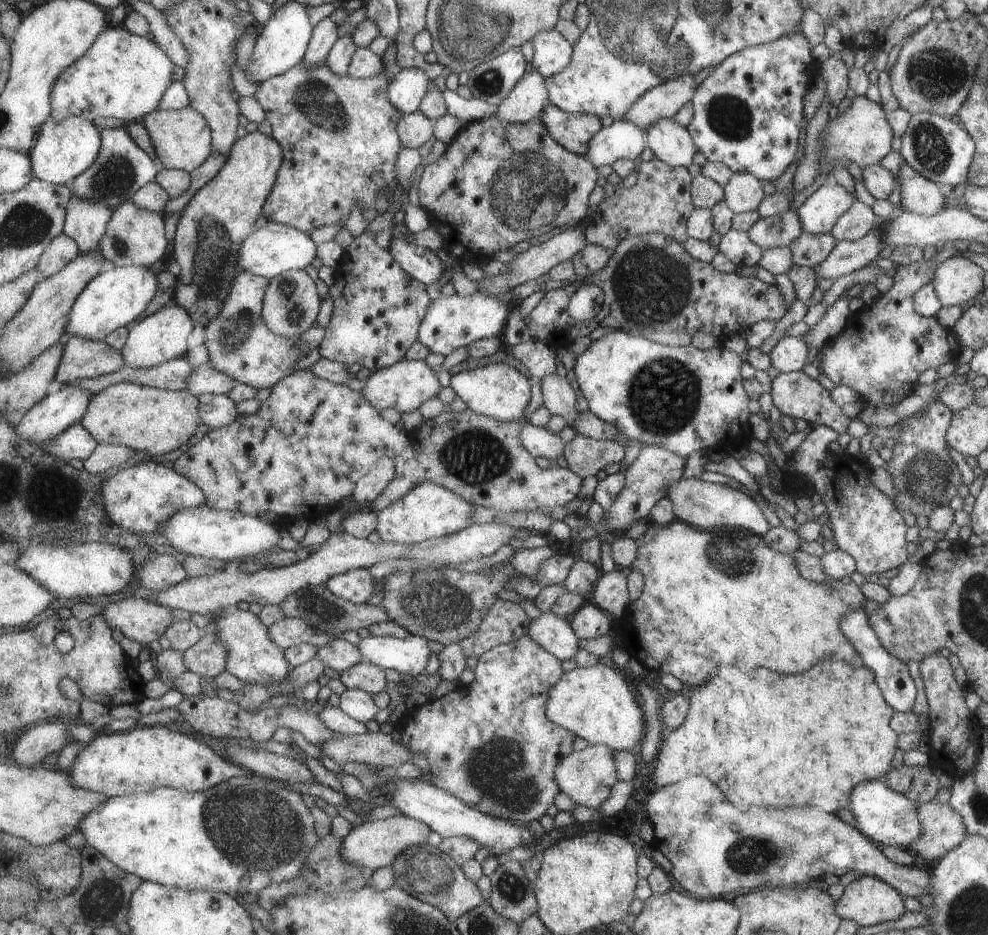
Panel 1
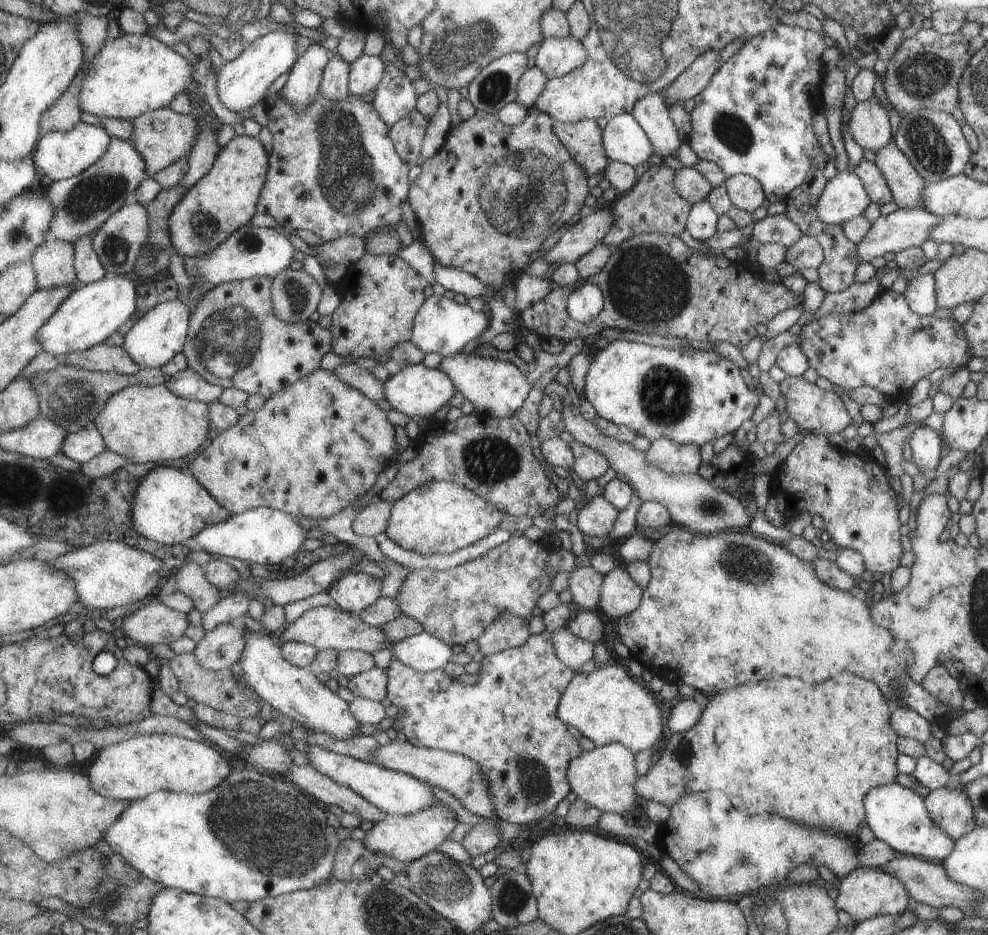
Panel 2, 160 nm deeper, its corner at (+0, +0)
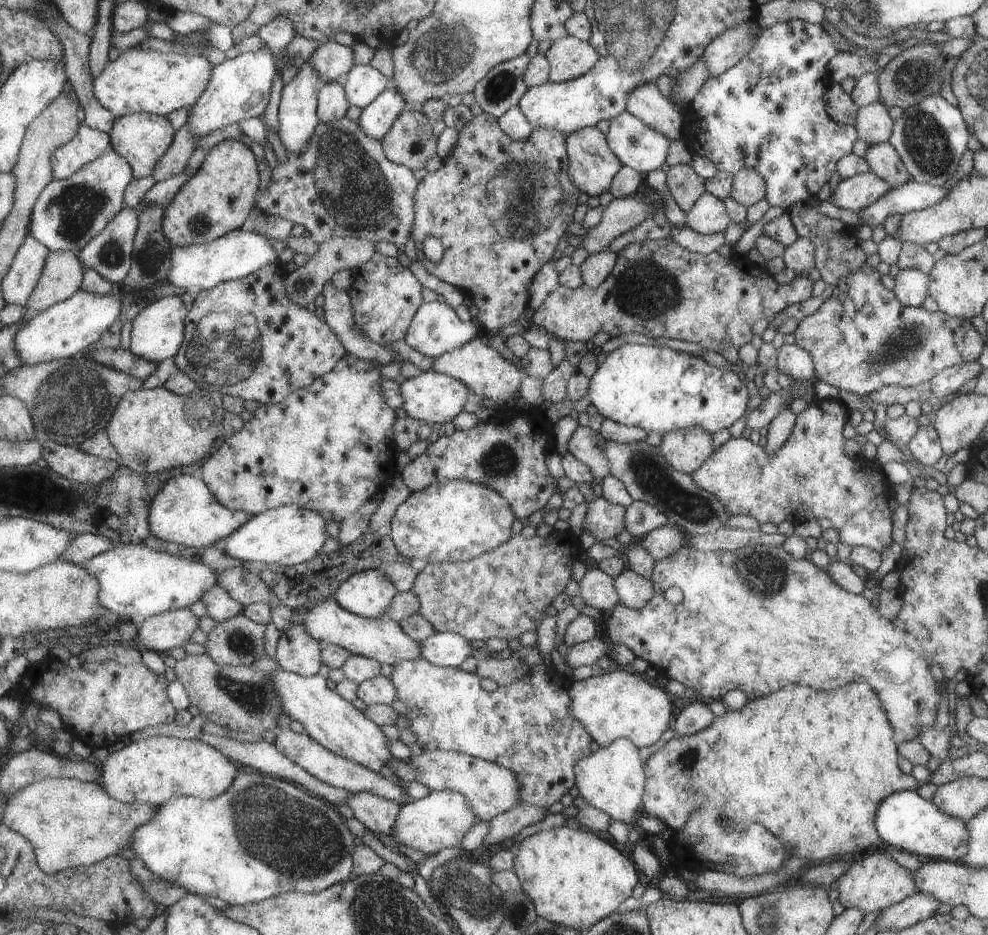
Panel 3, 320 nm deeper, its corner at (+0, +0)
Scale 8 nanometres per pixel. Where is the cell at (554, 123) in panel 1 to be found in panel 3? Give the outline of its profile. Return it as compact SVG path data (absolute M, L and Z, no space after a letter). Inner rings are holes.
M585 127L567 137L568 153L570 154L570 175L581 192L587 196L601 196L610 188L610 182L618 174L623 165L610 149L606 135L597 127Z

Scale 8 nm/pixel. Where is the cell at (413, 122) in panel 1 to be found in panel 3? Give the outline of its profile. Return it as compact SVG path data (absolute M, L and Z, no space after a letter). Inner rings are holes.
M403 111L383 137L386 155L412 171L425 168L437 156L439 138L433 132L433 124L423 111Z

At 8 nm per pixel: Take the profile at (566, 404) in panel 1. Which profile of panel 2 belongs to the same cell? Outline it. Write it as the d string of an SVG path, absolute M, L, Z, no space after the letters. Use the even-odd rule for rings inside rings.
M561 398L561 409L564 421L566 422L566 430L575 438L575 440L585 443L593 450L599 451L609 463L609 466L621 474L635 494L642 501L655 501L662 503L670 513L671 523L679 528L685 528L696 535L713 535L723 530L739 530L749 526L750 520L747 518L747 511L744 504L735 496L729 494L723 489L719 489L711 484L707 479L699 476L697 473L685 474L667 474L665 471L655 468L646 461L646 454L633 448L630 444L617 442L615 439L609 438L597 428L594 421L585 420L579 413L579 407L574 407L571 403L569 406L563 404Z

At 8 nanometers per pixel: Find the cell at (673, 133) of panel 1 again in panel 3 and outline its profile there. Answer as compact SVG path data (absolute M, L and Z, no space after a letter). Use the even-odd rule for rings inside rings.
M654 81L638 84L630 90L626 94L625 110L670 141L682 138L682 114L675 104L659 93Z

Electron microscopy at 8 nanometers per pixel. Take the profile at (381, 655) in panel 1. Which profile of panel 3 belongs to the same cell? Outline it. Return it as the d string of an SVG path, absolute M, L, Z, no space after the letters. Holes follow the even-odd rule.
M437 632L421 644L422 658L440 667L457 668L475 650L470 640L457 633Z

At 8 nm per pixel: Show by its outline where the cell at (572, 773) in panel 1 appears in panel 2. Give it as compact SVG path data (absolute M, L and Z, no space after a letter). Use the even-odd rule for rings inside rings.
M620 742L595 746L570 762L568 779L577 798L600 808L604 813L623 814L635 800L633 751Z

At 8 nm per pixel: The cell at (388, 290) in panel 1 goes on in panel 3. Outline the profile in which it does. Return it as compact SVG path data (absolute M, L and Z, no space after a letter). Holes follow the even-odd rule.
M375 253L373 258L355 272L353 286L348 290L358 329L367 338L380 345L390 345L395 340L405 340L415 314L423 302L423 283L399 258Z

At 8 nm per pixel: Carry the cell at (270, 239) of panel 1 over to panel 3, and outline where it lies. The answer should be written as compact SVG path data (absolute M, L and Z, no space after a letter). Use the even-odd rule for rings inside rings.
M235 229L217 240L200 245L174 246L172 267L166 280L181 288L213 289L219 283L249 276L265 265L277 263L277 250L257 232Z

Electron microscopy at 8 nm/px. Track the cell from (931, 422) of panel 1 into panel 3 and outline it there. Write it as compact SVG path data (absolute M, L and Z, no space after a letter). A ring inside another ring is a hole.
M921 425L906 442L909 454L923 466L931 466L941 458L941 446L933 425Z

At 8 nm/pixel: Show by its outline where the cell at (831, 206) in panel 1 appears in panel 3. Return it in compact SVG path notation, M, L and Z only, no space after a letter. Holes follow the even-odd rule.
M873 171L857 173L841 179L833 192L833 202L837 208L857 212L878 200L891 190L890 184L880 179Z

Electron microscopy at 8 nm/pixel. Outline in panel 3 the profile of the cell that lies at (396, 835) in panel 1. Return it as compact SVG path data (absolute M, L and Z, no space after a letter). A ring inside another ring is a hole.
M456 790L430 791L422 799L402 805L396 824L395 839L405 846L421 850L427 855L436 854L443 848L459 847L467 833L480 818L475 814L468 798Z

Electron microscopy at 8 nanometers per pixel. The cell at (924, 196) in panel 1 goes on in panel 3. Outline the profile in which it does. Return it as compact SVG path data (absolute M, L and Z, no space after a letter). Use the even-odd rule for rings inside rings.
M889 140L868 146L864 156L869 170L880 179L890 184L890 188L898 187L910 180L910 174L904 162Z

